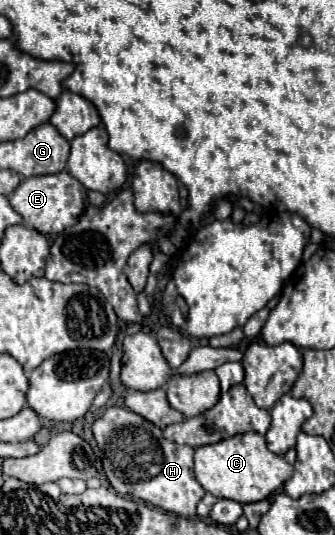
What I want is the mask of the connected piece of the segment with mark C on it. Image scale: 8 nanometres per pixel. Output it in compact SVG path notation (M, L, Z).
M256 431L240 433L222 439L212 445L196 447L194 451L194 473L204 491L216 495L218 499L232 499L238 503L254 503L272 495L284 485L284 481L294 473L294 467L284 459L268 451L264 435Z

